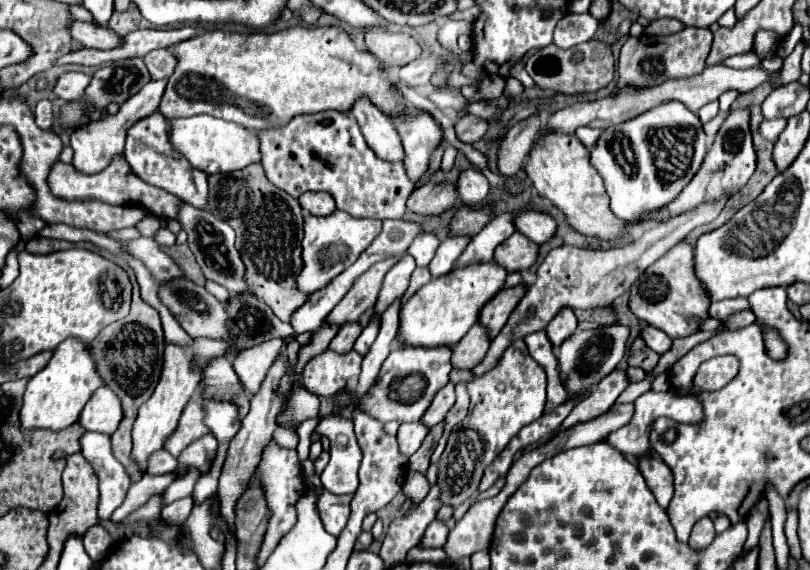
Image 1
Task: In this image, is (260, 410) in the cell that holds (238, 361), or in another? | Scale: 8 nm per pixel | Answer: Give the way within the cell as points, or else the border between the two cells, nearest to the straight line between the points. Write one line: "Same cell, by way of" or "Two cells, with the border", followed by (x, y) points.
Two cells, with the border (250, 395), (255, 395), (259, 391), (268, 369), (277, 359), (285, 340)

